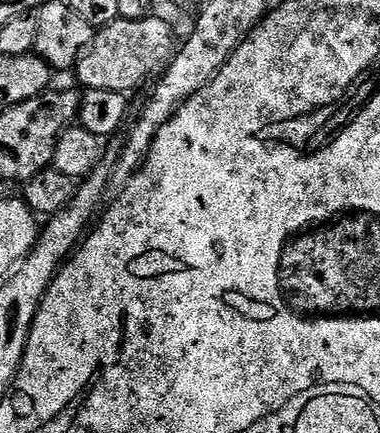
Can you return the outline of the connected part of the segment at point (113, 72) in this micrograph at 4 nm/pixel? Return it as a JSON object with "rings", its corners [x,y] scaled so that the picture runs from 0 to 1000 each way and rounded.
{"rings":[[[313,42],[268,62],[242,85],[229,113],[208,129],[192,171],[208,178],[211,201],[287,203],[297,212],[347,212],[387,178],[416,173],[450,141],[466,113],[466,88],[429,42]]]}

